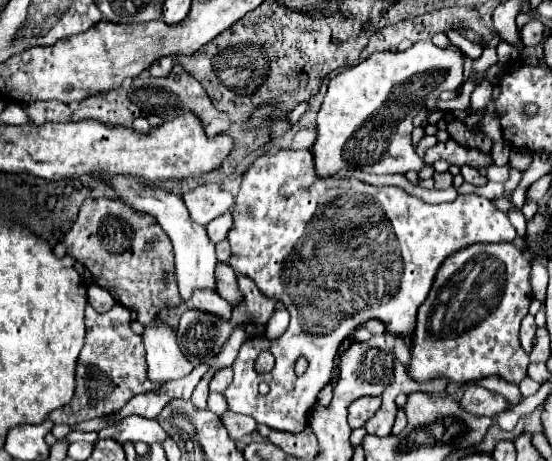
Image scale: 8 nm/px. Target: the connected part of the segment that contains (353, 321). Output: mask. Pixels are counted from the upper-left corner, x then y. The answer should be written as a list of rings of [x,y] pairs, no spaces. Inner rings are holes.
[[[279,150],[279,152],[273,152],[273,154],[263,154],[259,156],[251,166],[249,170],[243,174],[243,182],[241,182],[241,188],[239,188],[239,194],[235,198],[235,206],[231,210],[233,214],[233,228],[229,230],[227,234],[227,240],[231,244],[231,258],[229,258],[229,264],[233,266],[235,272],[239,274],[245,274],[249,276],[257,288],[273,298],[273,300],[279,300],[285,304],[287,312],[291,314],[291,324],[289,328],[285,330],[285,334],[281,334],[279,338],[275,340],[267,340],[267,338],[247,338],[239,350],[239,356],[237,360],[233,362],[233,382],[229,384],[229,388],[223,392],[225,400],[227,400],[227,406],[229,410],[233,412],[239,412],[239,414],[247,414],[251,418],[255,418],[259,424],[265,424],[273,430],[281,430],[281,432],[291,432],[291,434],[299,434],[307,428],[307,416],[309,416],[309,410],[317,404],[317,394],[321,392],[321,388],[325,384],[329,384],[331,380],[331,372],[335,368],[335,358],[337,358],[337,350],[339,350],[339,344],[359,326],[359,324],[365,324],[367,320],[371,318],[379,318],[387,324],[387,330],[389,332],[395,332],[395,334],[401,334],[401,336],[411,336],[413,332],[413,322],[417,320],[417,308],[421,306],[421,302],[425,300],[425,294],[429,294],[429,286],[433,284],[433,278],[437,274],[437,266],[441,266],[441,262],[447,258],[447,254],[453,254],[465,246],[471,246],[475,242],[513,242],[515,238],[515,228],[511,226],[509,218],[505,212],[497,210],[493,206],[491,200],[483,198],[483,196],[477,196],[477,194],[467,194],[467,196],[457,196],[457,200],[449,202],[449,204],[427,204],[415,196],[409,196],[405,190],[401,190],[399,186],[371,186],[367,182],[361,182],[361,180],[355,180],[355,178],[339,178],[339,176],[327,176],[327,178],[321,178],[317,172],[315,172],[315,164],[313,164],[313,152],[311,150]],[[267,350],[273,354],[275,358],[275,366],[271,372],[267,374],[259,374],[255,370],[255,360],[257,356]],[[297,358],[305,358],[307,360],[307,370],[305,374],[301,374],[301,378],[291,378],[291,366],[297,362]],[[261,382],[267,382],[271,386],[269,394],[261,394],[259,392],[259,384]]]

